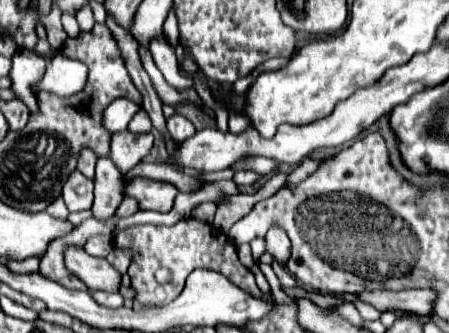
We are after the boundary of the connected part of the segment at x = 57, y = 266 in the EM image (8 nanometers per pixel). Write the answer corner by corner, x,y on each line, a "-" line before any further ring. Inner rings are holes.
66,237
56,239
48,253
42,257
40,261
40,275
44,275
46,279
52,279
56,283
62,283
62,287
70,287
70,289
80,289
86,291
88,287
74,275
68,271
68,267
64,265
64,251
70,247
72,243
66,243

